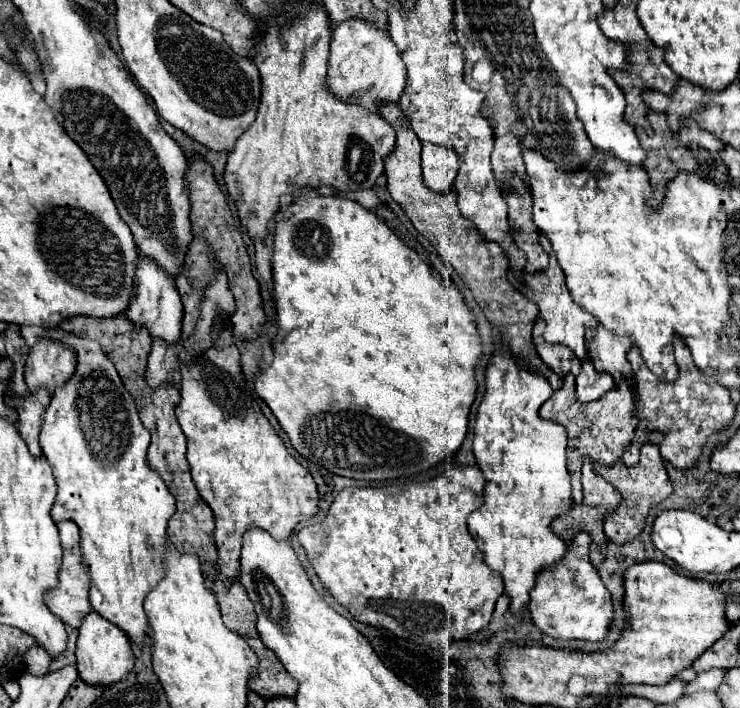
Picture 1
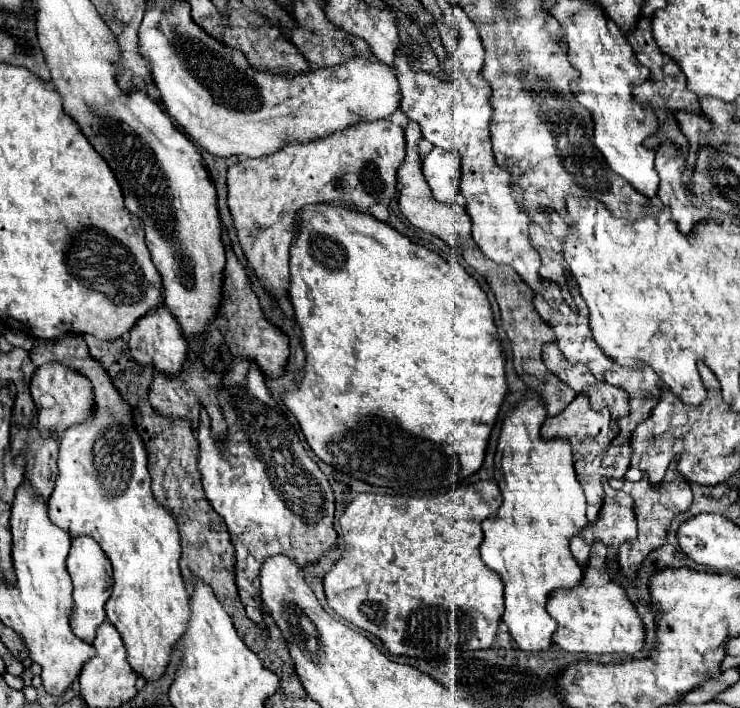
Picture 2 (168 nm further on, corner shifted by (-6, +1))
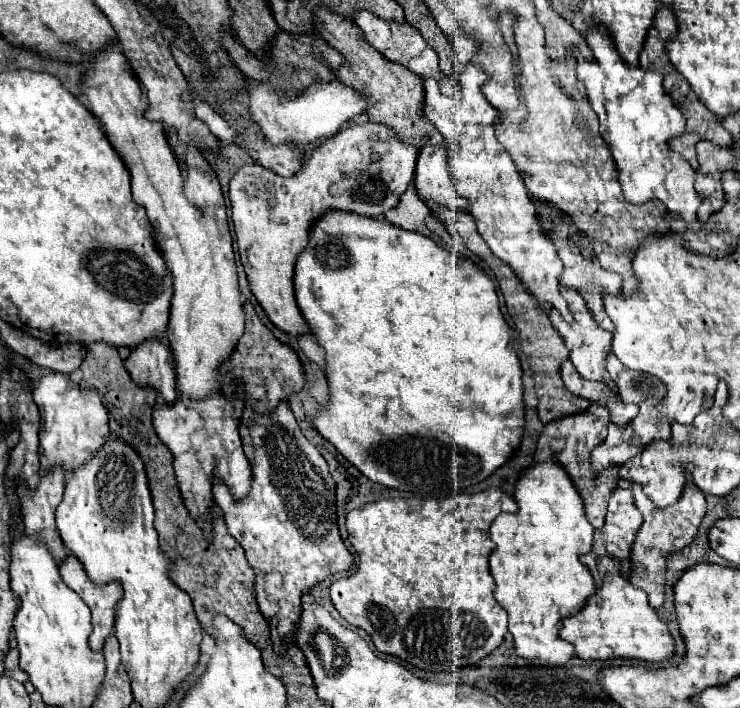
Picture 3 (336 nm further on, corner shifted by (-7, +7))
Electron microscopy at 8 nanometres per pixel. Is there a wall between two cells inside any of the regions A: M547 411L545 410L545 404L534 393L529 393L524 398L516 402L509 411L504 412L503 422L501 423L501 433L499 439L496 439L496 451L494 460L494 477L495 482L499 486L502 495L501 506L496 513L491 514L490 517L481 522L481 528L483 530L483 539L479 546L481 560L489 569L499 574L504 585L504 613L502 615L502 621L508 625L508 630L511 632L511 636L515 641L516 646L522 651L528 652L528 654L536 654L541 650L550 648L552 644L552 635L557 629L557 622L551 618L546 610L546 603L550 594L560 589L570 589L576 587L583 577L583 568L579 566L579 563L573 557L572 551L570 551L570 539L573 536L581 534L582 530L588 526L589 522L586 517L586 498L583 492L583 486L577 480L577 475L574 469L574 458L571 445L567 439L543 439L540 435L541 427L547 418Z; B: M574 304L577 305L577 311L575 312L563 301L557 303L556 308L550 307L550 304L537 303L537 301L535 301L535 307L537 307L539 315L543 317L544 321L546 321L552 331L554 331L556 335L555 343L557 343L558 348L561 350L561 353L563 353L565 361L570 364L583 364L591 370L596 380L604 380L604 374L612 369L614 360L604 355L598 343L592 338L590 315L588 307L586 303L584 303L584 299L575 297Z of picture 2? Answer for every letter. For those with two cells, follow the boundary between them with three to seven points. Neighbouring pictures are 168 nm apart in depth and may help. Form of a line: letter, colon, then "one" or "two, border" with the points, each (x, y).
A: one
B: one

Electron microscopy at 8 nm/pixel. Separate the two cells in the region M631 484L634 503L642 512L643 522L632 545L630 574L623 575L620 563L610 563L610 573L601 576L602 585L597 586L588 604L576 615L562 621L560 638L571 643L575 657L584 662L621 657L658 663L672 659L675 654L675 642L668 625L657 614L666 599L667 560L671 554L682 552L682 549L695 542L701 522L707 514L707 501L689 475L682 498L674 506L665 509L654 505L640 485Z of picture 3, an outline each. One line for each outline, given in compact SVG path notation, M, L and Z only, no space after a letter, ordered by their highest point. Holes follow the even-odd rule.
M689 475L682 498L674 506L668 506L665 509L654 505L640 485L633 482L631 484L634 503L642 512L643 522L632 545L631 572L626 577L632 586L646 592L650 606L654 610L659 610L666 599L664 586L667 560L671 554L682 552L682 549L695 542L701 522L707 514L707 501L705 494L697 488L695 480Z
M610 563L610 573L602 575L602 585L576 615L562 621L560 638L574 646L575 657L588 661L607 661L610 658L643 659L658 663L674 657L675 642L668 625L660 619L648 601L646 592L632 586L623 575L621 564Z

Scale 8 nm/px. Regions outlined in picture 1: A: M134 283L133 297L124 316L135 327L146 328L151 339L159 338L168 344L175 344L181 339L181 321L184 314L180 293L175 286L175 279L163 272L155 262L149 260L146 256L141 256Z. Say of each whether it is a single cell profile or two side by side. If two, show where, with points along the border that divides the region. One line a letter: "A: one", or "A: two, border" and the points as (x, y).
A: one

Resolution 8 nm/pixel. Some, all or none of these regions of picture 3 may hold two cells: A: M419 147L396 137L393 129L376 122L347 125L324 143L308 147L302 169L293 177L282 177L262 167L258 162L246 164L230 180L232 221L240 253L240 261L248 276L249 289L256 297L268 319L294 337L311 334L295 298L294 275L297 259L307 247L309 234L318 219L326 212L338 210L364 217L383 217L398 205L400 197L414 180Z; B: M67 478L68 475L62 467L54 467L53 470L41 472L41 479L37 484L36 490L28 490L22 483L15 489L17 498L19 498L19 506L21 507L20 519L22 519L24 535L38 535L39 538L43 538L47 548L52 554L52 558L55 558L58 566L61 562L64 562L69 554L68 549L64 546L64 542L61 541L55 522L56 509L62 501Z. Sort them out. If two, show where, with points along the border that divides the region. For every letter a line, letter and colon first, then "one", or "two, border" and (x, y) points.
A: one
B: one

